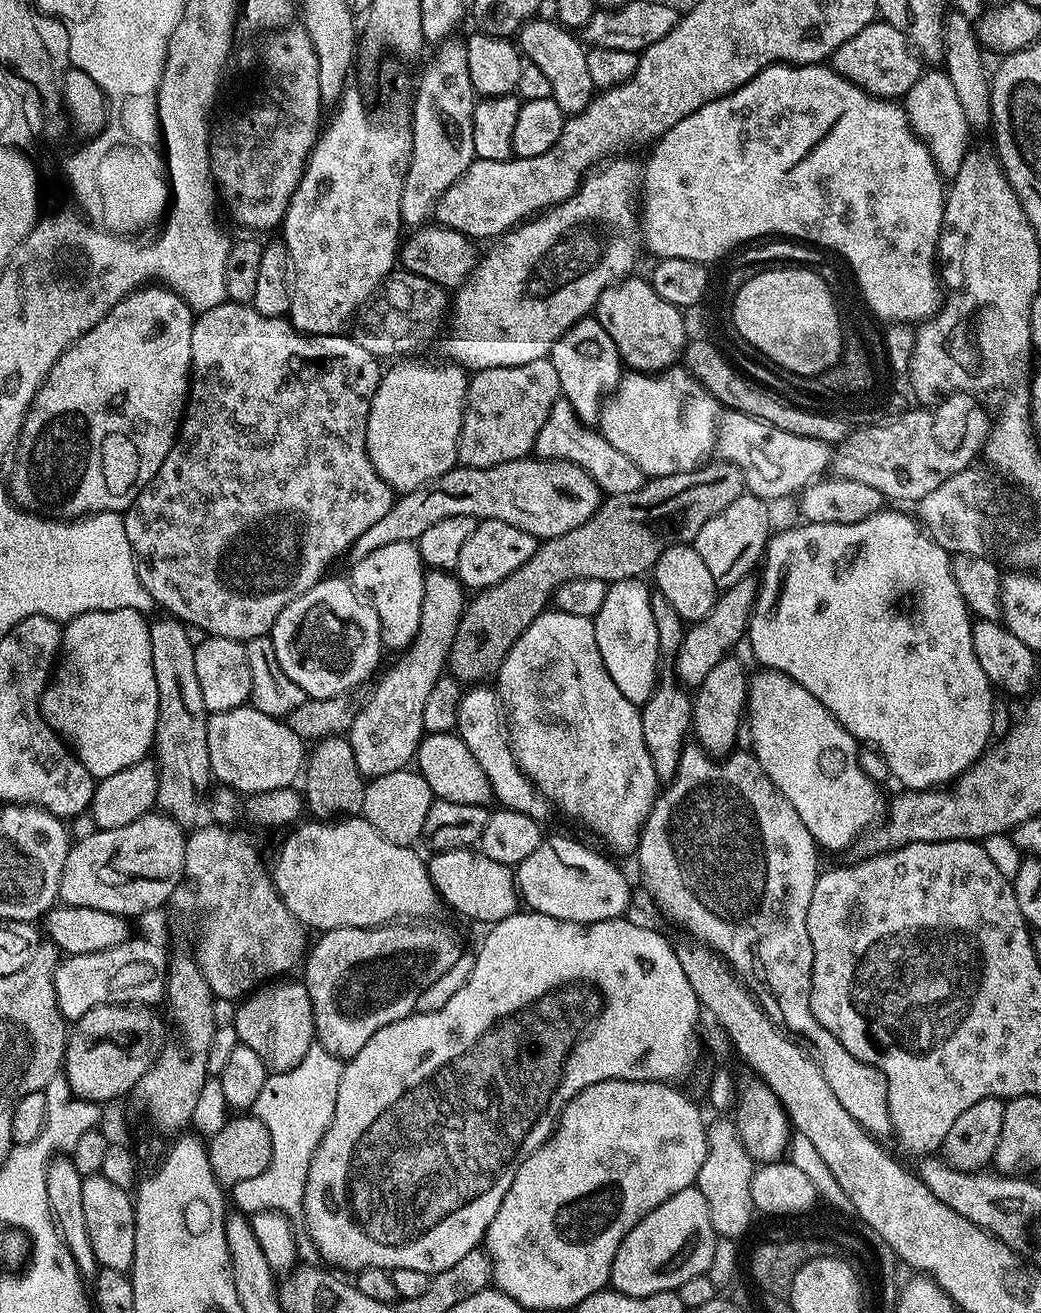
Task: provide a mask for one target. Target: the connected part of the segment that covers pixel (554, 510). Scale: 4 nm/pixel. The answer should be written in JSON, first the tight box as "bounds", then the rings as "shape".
{"bounds":[346,458,602,562],"shape":[[[521,458],[519,460],[511,460],[510,462],[502,462],[498,466],[490,466],[489,468],[466,468],[457,466],[451,468],[446,474],[436,476],[430,482],[426,482],[422,486],[418,486],[413,492],[406,492],[397,495],[392,501],[389,512],[387,512],[379,522],[374,522],[374,526],[369,526],[362,534],[362,538],[358,538],[348,549],[346,556],[349,561],[355,562],[366,558],[366,554],[372,554],[374,550],[378,550],[378,546],[388,546],[390,542],[416,542],[419,541],[422,534],[426,534],[426,530],[430,530],[430,526],[434,526],[434,522],[442,522],[442,518],[450,518],[451,516],[473,516],[478,522],[481,520],[497,520],[498,522],[506,522],[510,526],[518,526],[518,530],[526,530],[526,534],[535,536],[537,541],[543,542],[566,534],[566,530],[574,530],[574,526],[582,526],[582,522],[586,522],[593,514],[600,509],[602,503],[602,493],[600,488],[594,482],[594,478],[590,478],[590,474],[586,474],[586,470],[582,470],[582,466],[578,466],[569,460],[541,460],[539,458]]]}

